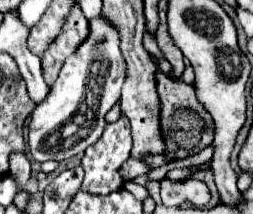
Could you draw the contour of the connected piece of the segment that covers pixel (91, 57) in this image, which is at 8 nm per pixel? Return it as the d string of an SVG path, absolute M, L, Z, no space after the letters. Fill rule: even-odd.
M97 16L89 20L87 38L75 50L75 54L65 60L49 96L33 110L27 136L27 146L33 160L69 160L77 154L83 154L87 146L99 138L105 126L105 114L113 108L115 102L119 102L121 86L127 78L127 64L119 42L119 30L111 26L107 18Z

